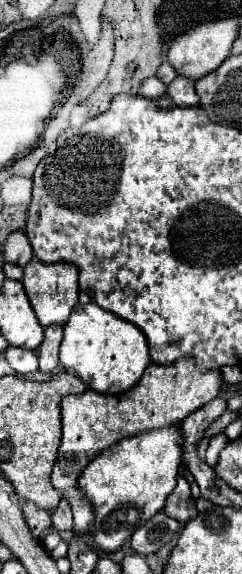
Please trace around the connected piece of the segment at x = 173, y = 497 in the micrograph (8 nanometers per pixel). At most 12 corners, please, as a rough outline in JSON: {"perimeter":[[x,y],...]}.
{"perimeter":[[178,476],[164,512],[182,524],[198,514],[190,484]]}

